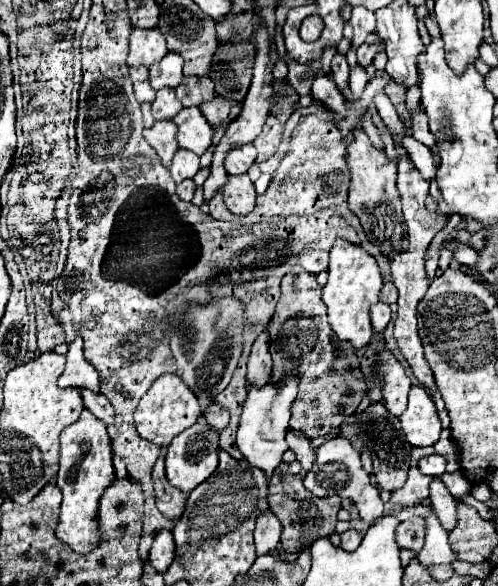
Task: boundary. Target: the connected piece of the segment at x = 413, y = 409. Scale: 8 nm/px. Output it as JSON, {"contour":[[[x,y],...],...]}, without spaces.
{"contour":[[[421,386],[411,388],[409,406],[399,420],[411,446],[433,446],[443,430],[437,408],[431,396]]]}

